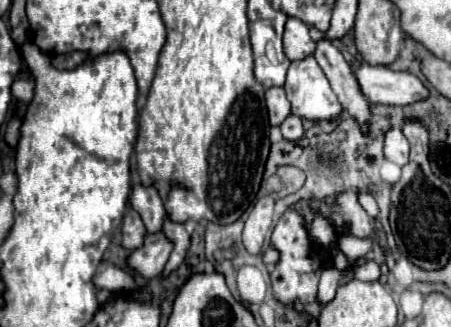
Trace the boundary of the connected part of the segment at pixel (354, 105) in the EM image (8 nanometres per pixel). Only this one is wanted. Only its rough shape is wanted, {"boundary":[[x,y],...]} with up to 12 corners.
{"boundary":[[326,37],[314,57],[344,111],[366,127],[372,115],[348,61]]}

